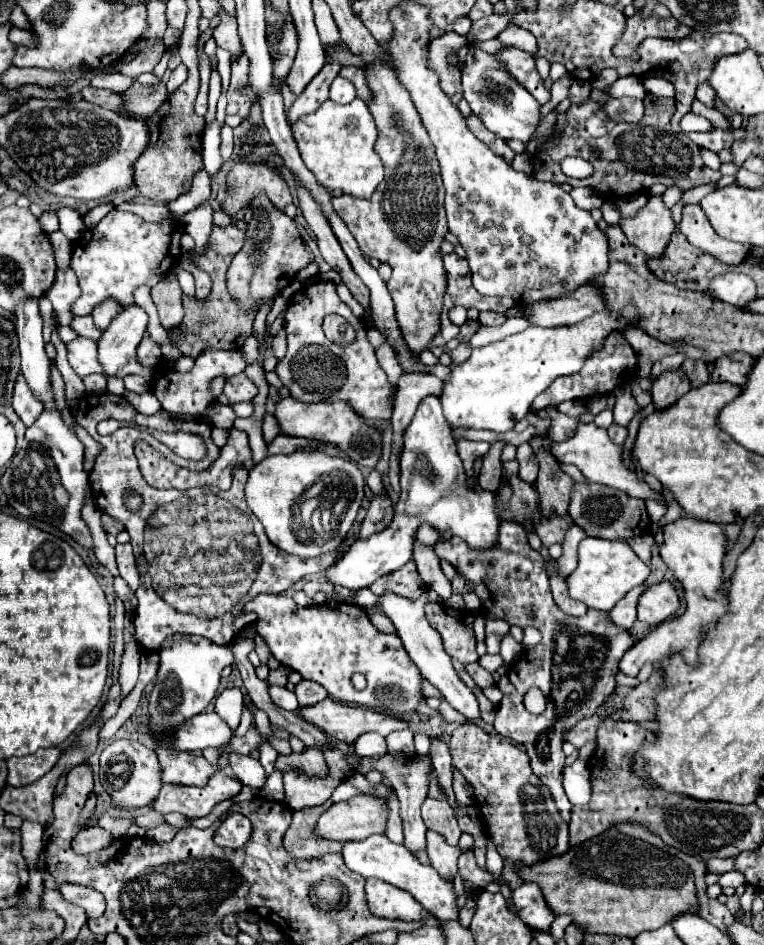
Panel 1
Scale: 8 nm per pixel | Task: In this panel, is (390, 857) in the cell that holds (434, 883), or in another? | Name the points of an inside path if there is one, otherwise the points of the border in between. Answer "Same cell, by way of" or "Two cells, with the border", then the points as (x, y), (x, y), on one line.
Same cell, by way of (409, 871)

